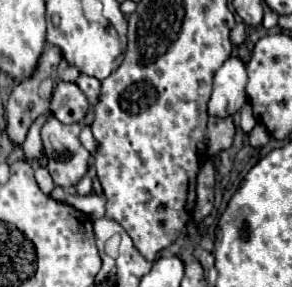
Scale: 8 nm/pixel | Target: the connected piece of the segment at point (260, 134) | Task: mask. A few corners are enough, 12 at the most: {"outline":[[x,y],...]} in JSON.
{"outline":[[258,122],[250,133],[250,144],[265,146],[270,135],[264,124]]}

